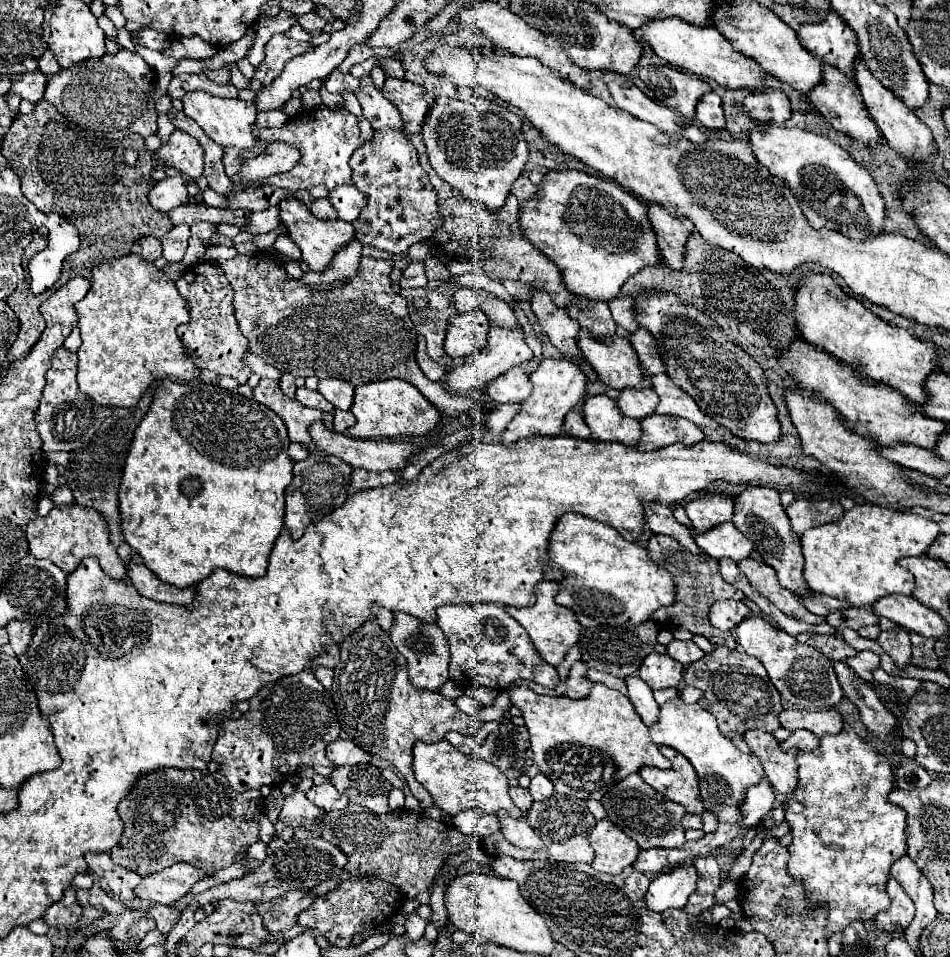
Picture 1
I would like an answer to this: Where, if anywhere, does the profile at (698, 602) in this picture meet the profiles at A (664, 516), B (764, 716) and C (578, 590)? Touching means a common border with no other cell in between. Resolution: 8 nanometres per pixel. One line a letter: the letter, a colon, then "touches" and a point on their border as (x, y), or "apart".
A: touches (679, 544)
B: touches (725, 646)
C: touches (670, 575)

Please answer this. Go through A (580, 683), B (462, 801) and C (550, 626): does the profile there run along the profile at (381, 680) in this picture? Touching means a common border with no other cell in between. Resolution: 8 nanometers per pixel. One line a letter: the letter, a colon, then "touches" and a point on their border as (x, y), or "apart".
A: touches (568, 675)
B: touches (424, 789)
C: touches (565, 654)

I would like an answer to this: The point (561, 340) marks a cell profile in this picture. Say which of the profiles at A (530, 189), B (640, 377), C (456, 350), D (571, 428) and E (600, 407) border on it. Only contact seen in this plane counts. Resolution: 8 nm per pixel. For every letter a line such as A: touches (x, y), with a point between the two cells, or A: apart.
A: apart
B: touches (579, 345)
C: apart
D: apart
E: apart

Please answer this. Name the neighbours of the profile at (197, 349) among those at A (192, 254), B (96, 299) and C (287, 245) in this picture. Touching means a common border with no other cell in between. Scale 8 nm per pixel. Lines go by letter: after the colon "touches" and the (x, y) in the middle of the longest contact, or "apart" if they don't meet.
A: touches (196, 264)
B: touches (184, 324)
C: apart

